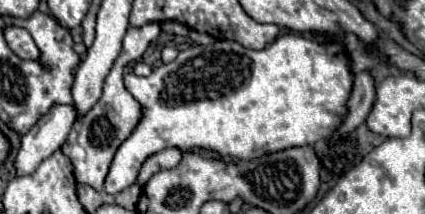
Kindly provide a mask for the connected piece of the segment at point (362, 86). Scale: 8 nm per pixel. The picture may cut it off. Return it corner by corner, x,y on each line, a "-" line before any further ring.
363,70
359,74
355,74
355,84
353,84
353,92
351,98
347,102
347,118
343,122
343,126
339,128
339,132
351,132
355,130
371,112
375,102
375,80
371,76
369,70

